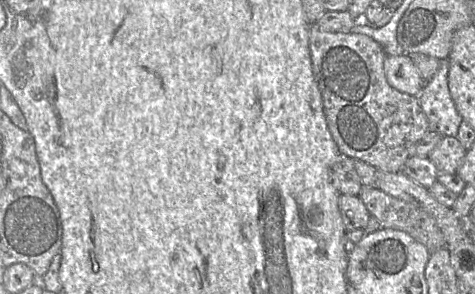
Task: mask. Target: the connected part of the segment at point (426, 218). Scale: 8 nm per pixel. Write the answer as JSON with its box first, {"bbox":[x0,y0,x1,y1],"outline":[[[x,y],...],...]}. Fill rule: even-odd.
{"bbox":[358,186,446,254],"outline":[[[362,186],[358,197],[364,203],[370,216],[379,221],[382,229],[391,228],[406,232],[423,244],[431,254],[446,246],[444,235],[434,218],[418,205],[393,197],[375,186]]]}

